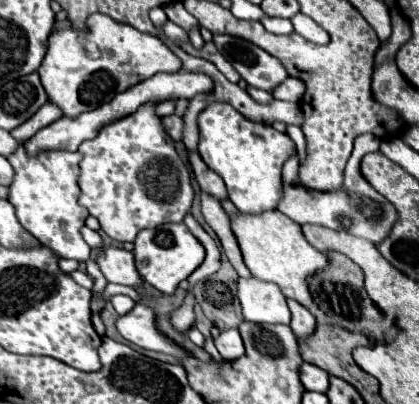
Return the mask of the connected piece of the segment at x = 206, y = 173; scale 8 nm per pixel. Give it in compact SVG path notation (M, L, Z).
M189 154L189 162L191 162L193 174L195 174L201 190L207 192L207 194L211 194L219 202L225 200L227 198L227 190L225 190L225 184L221 180L221 176L215 174L211 168L207 168L207 164L201 160L199 154Z

